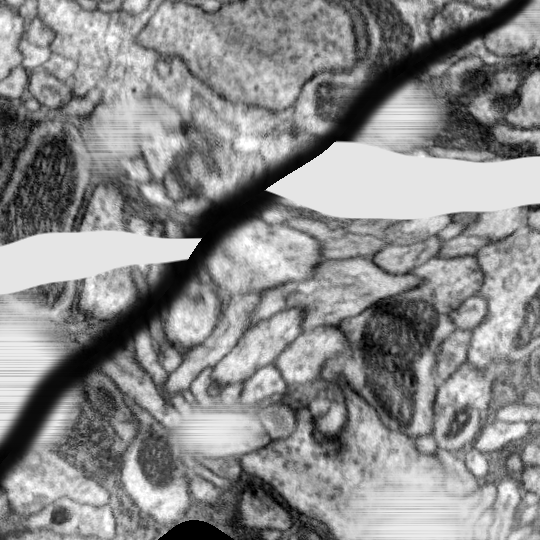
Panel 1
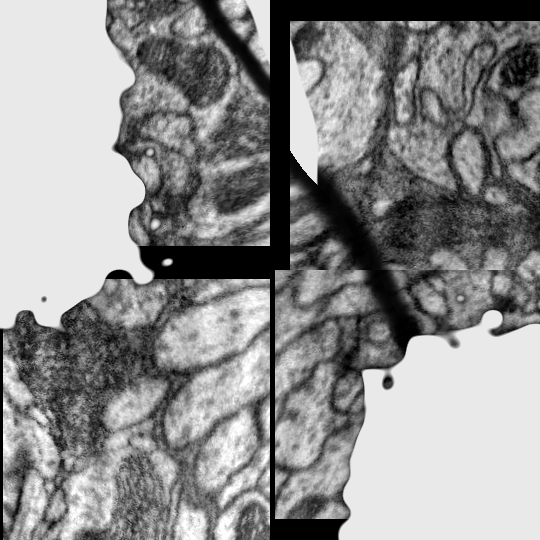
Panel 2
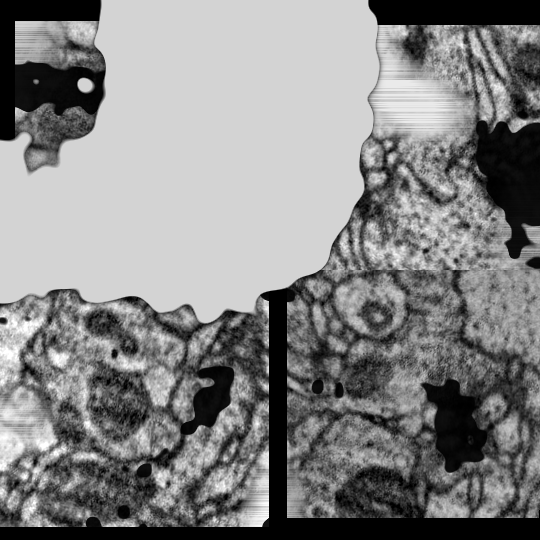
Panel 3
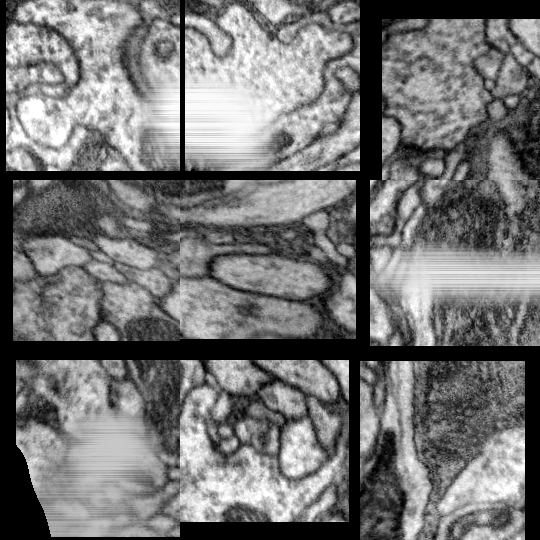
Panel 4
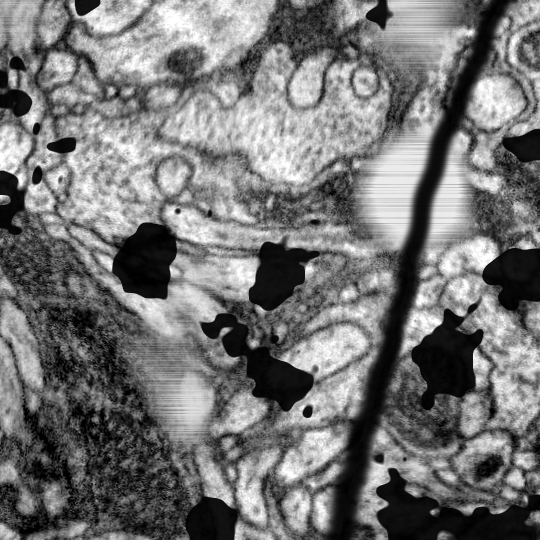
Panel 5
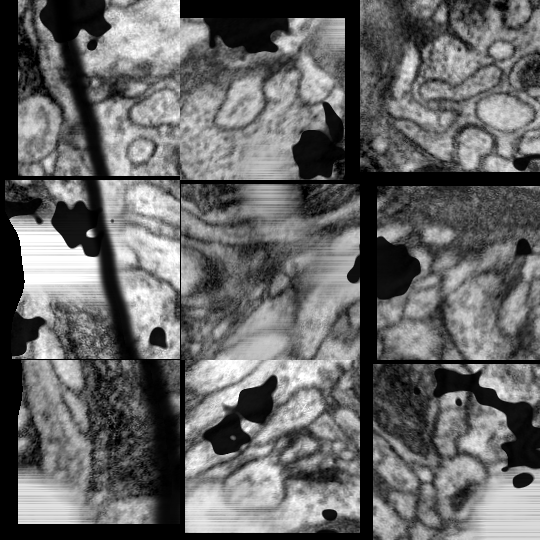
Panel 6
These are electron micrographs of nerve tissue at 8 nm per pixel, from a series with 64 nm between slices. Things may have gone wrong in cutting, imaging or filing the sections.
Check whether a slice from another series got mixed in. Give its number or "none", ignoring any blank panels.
3

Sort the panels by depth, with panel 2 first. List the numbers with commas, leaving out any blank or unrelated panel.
2, 6, 5, 4, 1

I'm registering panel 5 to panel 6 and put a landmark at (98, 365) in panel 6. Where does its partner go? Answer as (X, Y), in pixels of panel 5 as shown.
(64, 367)

